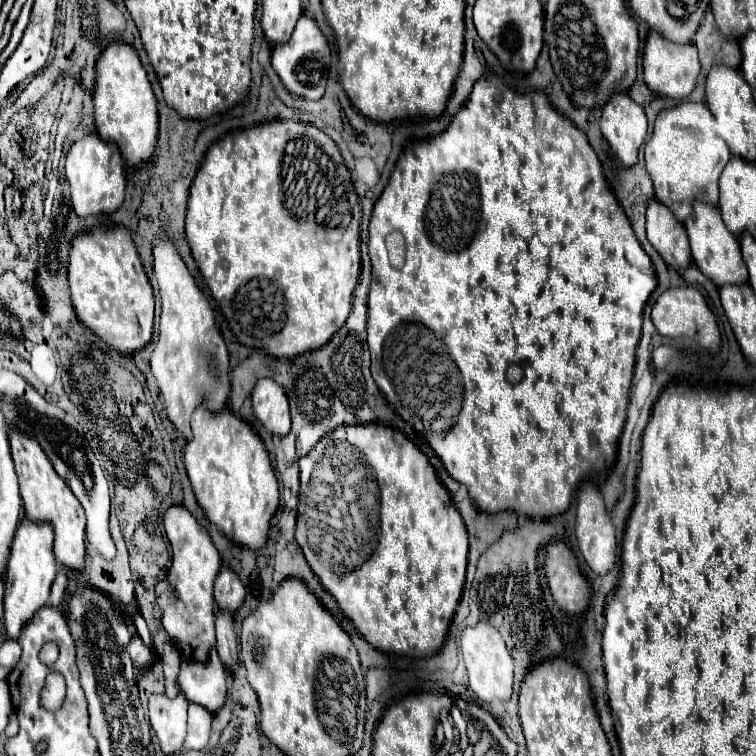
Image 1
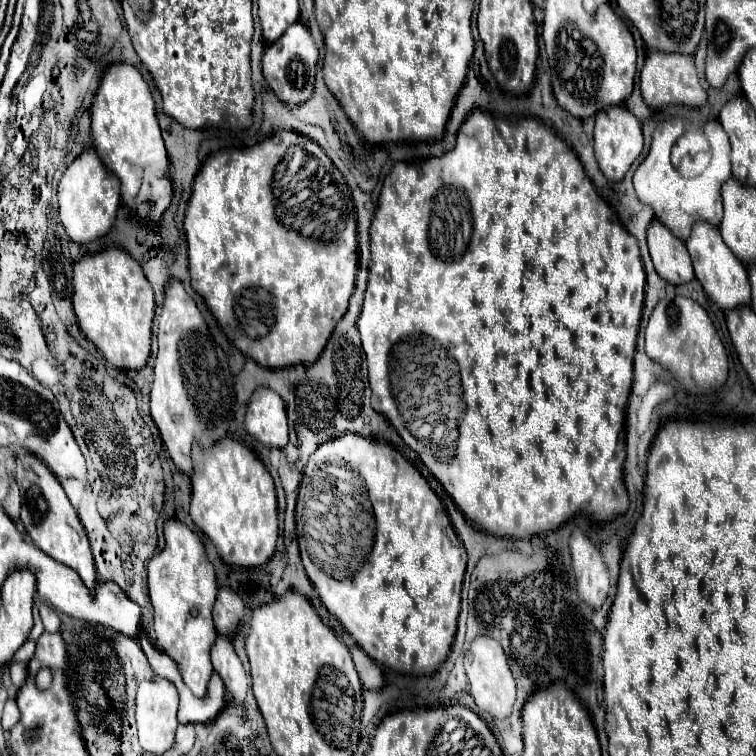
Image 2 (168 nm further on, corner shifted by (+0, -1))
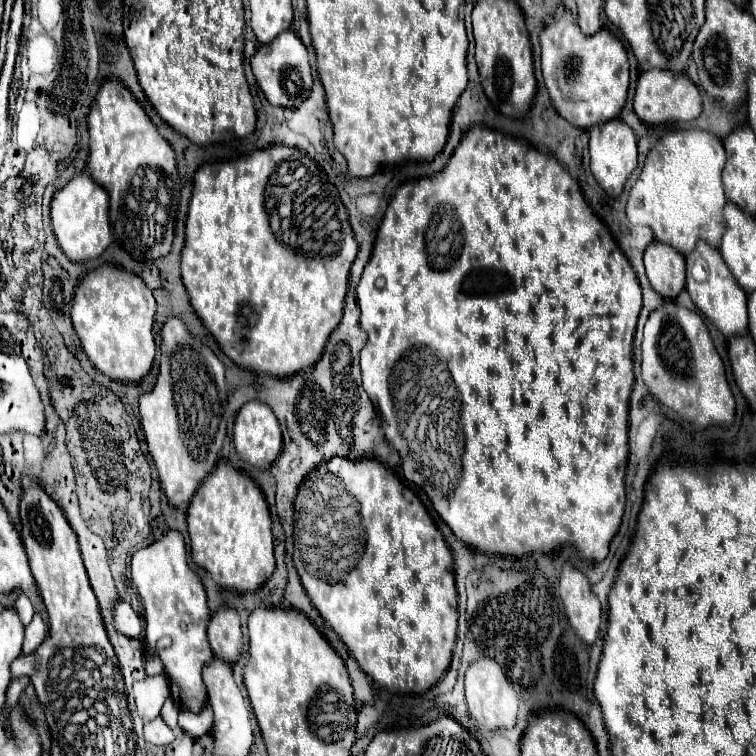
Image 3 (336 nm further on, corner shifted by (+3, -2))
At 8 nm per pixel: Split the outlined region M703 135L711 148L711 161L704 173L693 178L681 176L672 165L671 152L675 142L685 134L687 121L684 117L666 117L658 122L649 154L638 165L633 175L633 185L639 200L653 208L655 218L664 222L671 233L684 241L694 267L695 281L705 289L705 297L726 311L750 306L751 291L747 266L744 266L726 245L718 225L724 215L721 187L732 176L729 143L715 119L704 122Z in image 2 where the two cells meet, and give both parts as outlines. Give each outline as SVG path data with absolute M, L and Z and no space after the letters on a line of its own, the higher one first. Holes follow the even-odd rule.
M666 117L658 122L654 133L649 154L638 165L633 175L633 185L639 200L653 208L655 218L664 222L671 233L686 241L690 237L692 226L696 221L703 220L718 226L724 215L721 198L721 187L732 176L729 143L719 123L715 119L704 122L703 135L707 138L711 148L711 161L704 173L693 178L681 176L672 165L671 152L675 142L685 134L687 121L684 117Z
M696 221L692 226L690 237L684 241L694 267L695 281L699 281L705 289L705 297L712 300L718 307L726 311L750 306L751 291L747 266L744 266L731 249L726 245L718 226L711 225L707 221Z

